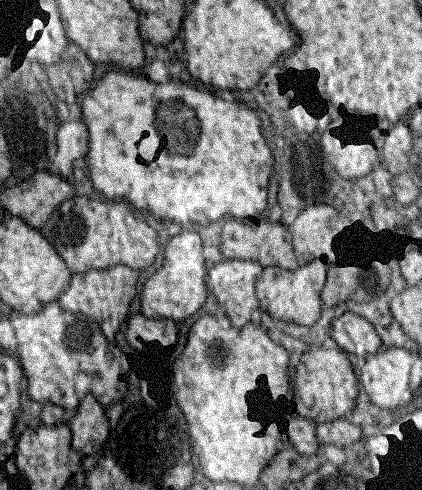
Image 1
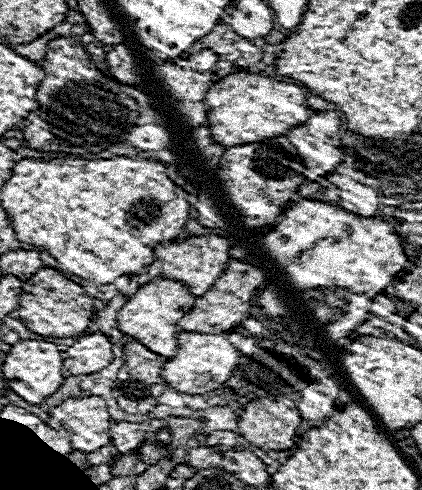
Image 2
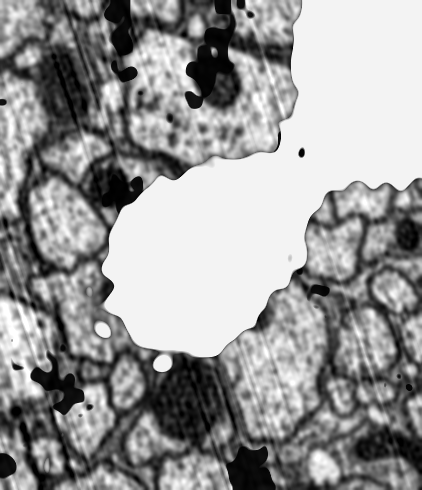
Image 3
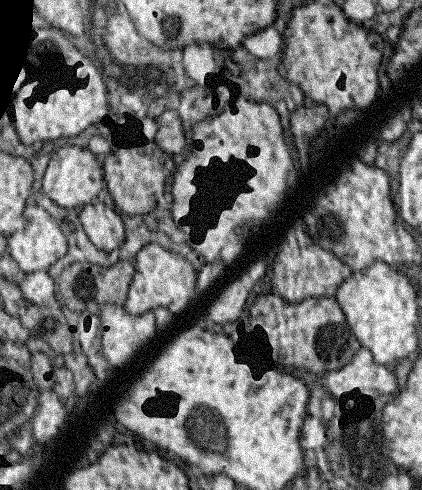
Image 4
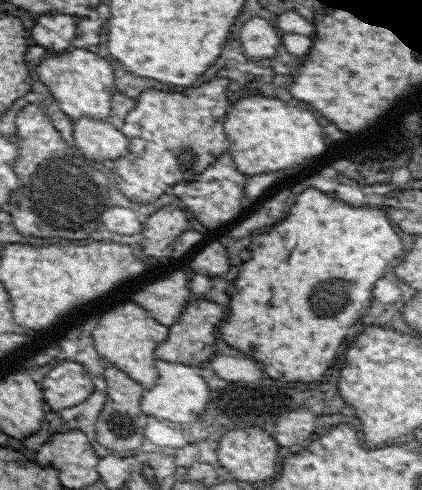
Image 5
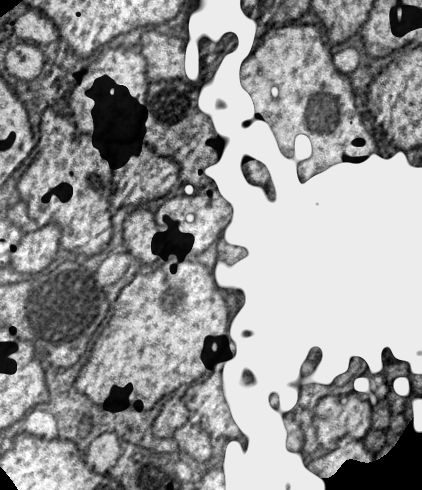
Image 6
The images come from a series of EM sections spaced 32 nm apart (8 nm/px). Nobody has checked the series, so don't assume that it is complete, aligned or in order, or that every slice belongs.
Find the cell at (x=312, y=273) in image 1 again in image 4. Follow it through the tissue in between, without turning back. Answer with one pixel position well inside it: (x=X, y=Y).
(x=161, y=277)

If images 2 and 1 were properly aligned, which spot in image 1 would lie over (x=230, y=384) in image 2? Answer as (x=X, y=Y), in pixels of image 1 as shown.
(x=332, y=200)

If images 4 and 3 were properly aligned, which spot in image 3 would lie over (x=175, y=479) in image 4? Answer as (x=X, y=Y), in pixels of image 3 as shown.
(x=241, y=25)

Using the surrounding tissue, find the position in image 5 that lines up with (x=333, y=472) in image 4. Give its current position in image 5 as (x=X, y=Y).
(x=389, y=180)

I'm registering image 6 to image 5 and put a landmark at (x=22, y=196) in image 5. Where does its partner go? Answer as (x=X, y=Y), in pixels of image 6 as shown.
(x=42, y=346)

